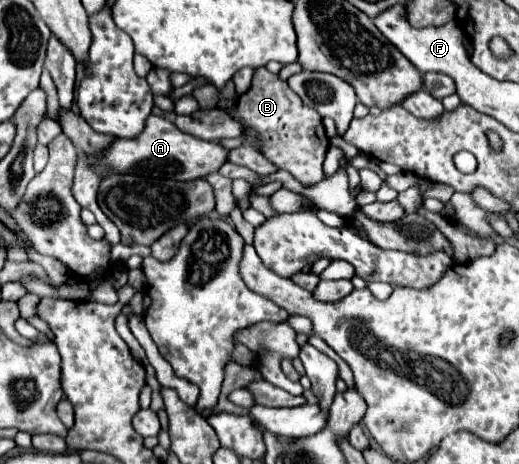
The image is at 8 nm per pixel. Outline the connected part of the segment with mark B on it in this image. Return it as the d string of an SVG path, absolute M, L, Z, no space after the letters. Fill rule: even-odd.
M264 66L256 68L248 92L236 100L234 108L226 108L224 112L230 114L232 120L238 120L242 126L244 144L256 148L278 170L290 172L306 188L324 180L322 162L330 142L324 132L322 118L312 108L304 106L302 100L290 90L288 82L280 80L278 74L268 72ZM248 130L258 132L258 138L250 136Z

